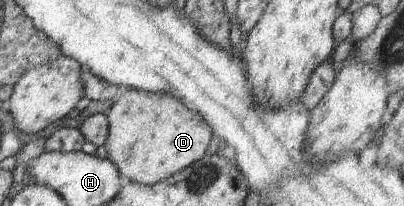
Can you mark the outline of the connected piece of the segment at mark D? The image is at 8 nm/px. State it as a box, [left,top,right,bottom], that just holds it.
[107,89,214,185]

